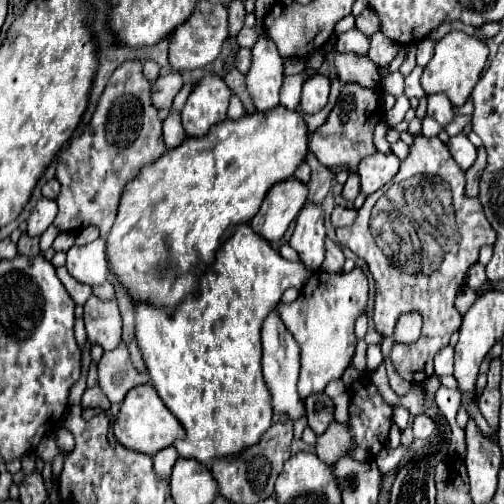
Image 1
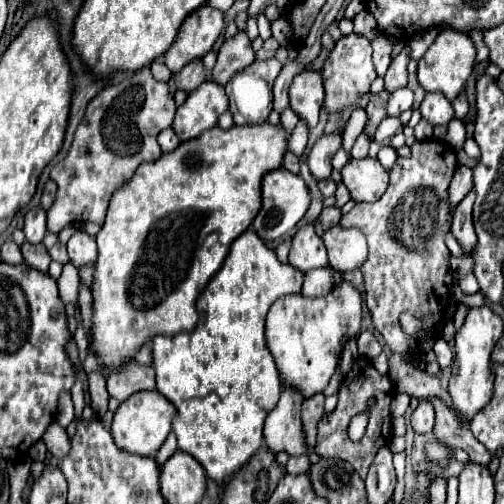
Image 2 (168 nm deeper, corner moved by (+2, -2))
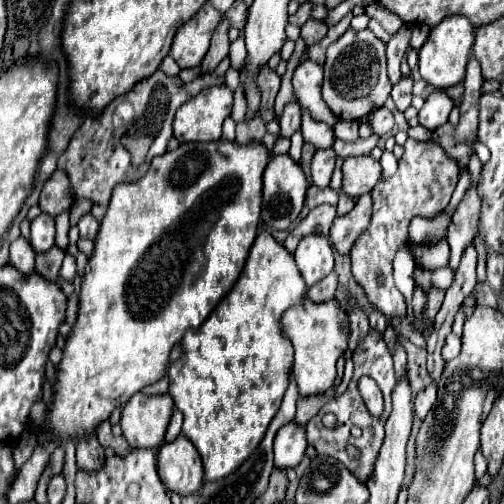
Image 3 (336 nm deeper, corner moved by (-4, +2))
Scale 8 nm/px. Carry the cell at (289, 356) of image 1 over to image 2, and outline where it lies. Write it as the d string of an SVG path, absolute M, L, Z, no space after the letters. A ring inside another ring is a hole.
M283 388L277 406L265 420L263 430L265 446L273 454L287 452L289 456L301 456L309 452L301 426L301 404L303 396L297 390Z

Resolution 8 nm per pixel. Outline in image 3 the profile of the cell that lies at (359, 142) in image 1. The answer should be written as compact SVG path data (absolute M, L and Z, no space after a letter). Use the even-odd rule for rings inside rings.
M331 148L325 150L315 150L313 160L311 160L311 174L313 174L313 184L319 188L327 188L333 168L335 168L335 152Z

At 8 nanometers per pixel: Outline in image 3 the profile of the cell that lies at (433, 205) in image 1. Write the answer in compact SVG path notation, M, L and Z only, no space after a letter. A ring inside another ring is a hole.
M409 138L403 148L405 154L399 160L399 170L373 188L371 224L359 238L359 244L355 244L355 250L351 250L355 280L363 286L371 304L393 318L403 318L407 314L407 302L393 284L393 258L399 250L409 246L409 222L415 216L435 218L449 204L459 180L459 166L437 142L417 142Z

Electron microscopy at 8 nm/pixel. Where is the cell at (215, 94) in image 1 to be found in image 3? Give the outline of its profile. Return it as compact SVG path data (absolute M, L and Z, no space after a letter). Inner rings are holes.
M227 86L203 88L175 114L173 134L179 142L209 142L221 138L221 124L231 114L233 92Z

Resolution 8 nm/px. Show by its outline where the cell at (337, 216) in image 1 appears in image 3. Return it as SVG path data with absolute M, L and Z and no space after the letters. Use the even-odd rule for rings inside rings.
M329 204L317 206L315 210L311 210L311 212L307 214L307 218L303 218L303 220L289 232L289 236L287 236L287 240L283 242L283 246L293 254L295 248L297 248L297 244L299 244L299 240L301 240L303 236L315 234L315 232L327 236L327 234L329 234L329 228L331 228L331 224L333 224L335 218L337 218L337 208L335 208L335 206L329 206Z

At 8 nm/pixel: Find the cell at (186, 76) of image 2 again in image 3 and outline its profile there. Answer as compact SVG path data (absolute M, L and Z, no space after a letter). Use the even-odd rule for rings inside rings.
M223 20L223 24L219 24L219 28L213 32L211 38L211 48L207 52L207 56L201 62L201 72L209 74L229 52L229 40L227 40L227 30L229 30L229 20Z

